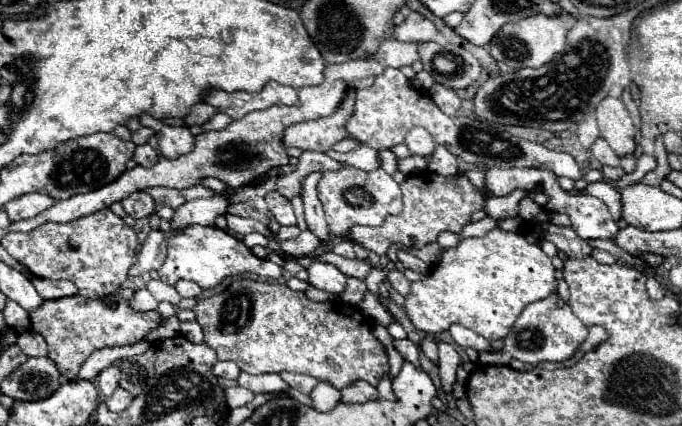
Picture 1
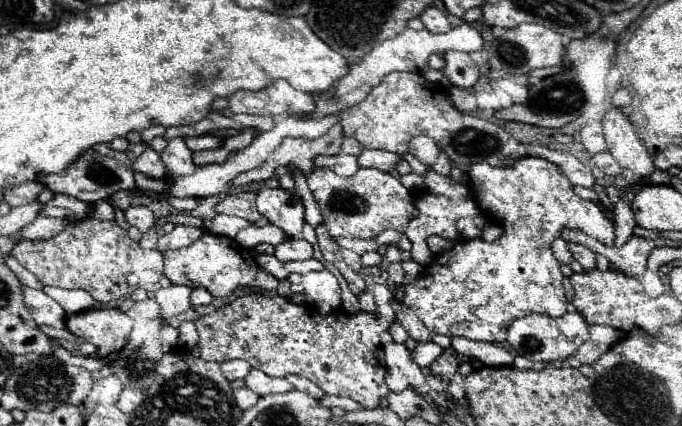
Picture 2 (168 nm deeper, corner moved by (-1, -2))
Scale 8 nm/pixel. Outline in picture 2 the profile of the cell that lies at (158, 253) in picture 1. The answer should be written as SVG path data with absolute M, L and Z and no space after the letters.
M145 250L133 264L133 272L139 276L141 286L157 284L157 280L163 276L163 254L159 250Z

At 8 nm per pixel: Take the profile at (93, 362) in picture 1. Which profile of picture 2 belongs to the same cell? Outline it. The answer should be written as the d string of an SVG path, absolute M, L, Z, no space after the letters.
M79 370L79 374L73 376L73 390L69 394L69 402L73 402L73 404L83 402L85 396L91 392L91 386L93 386L91 372L89 370Z

